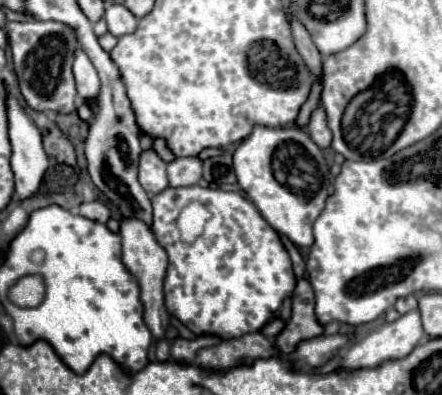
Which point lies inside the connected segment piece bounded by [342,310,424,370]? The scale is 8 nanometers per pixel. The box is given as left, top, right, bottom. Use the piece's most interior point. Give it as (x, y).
(394, 340)

